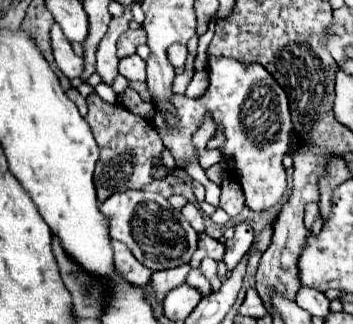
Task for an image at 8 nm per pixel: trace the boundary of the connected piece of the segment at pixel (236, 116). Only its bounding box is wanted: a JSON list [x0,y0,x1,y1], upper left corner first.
[153,55,293,213]

